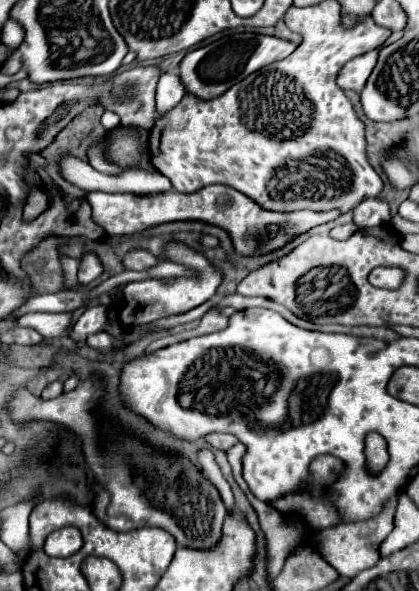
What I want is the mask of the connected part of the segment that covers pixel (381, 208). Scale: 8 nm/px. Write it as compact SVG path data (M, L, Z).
M372 197L372 199L364 199L362 203L358 203L354 209L354 225L356 227L372 227L372 225L382 225L390 221L390 209L388 203Z

